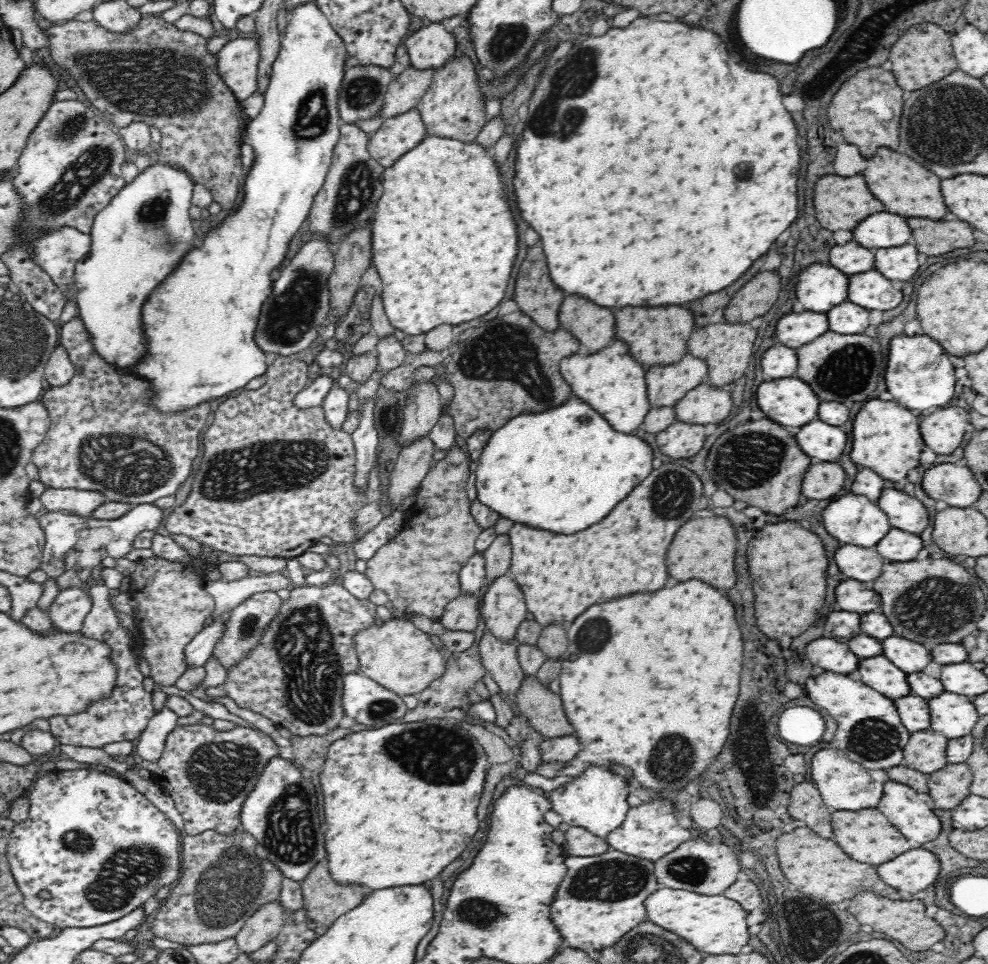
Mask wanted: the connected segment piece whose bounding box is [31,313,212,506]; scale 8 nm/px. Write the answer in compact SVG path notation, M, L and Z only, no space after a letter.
M79 313L60 326L59 346L68 353L74 365L74 374L65 386L46 387L41 396L51 424L44 440L31 455L31 463L39 470L39 480L46 488L88 489L104 494L108 501L133 506L174 495L178 486L192 474L194 460L200 454L200 432L206 427L212 404L206 402L170 416L155 412L147 404L151 385L138 375L105 362L93 347L92 339Z

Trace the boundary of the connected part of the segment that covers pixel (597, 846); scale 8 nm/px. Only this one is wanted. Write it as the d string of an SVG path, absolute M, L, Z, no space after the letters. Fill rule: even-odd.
M569 827L564 836L565 840L561 846L566 855L598 856L610 850L605 839L592 834L584 827Z

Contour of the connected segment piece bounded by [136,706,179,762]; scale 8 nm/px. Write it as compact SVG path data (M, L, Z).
M166 706L152 716L148 726L139 736L140 741L136 744L138 756L142 756L143 760L156 762L165 749L167 736L177 727L178 718L179 716Z

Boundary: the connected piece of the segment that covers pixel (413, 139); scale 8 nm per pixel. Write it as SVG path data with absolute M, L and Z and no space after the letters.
M417 109L393 116L369 137L368 152L385 169L426 138L426 129Z

